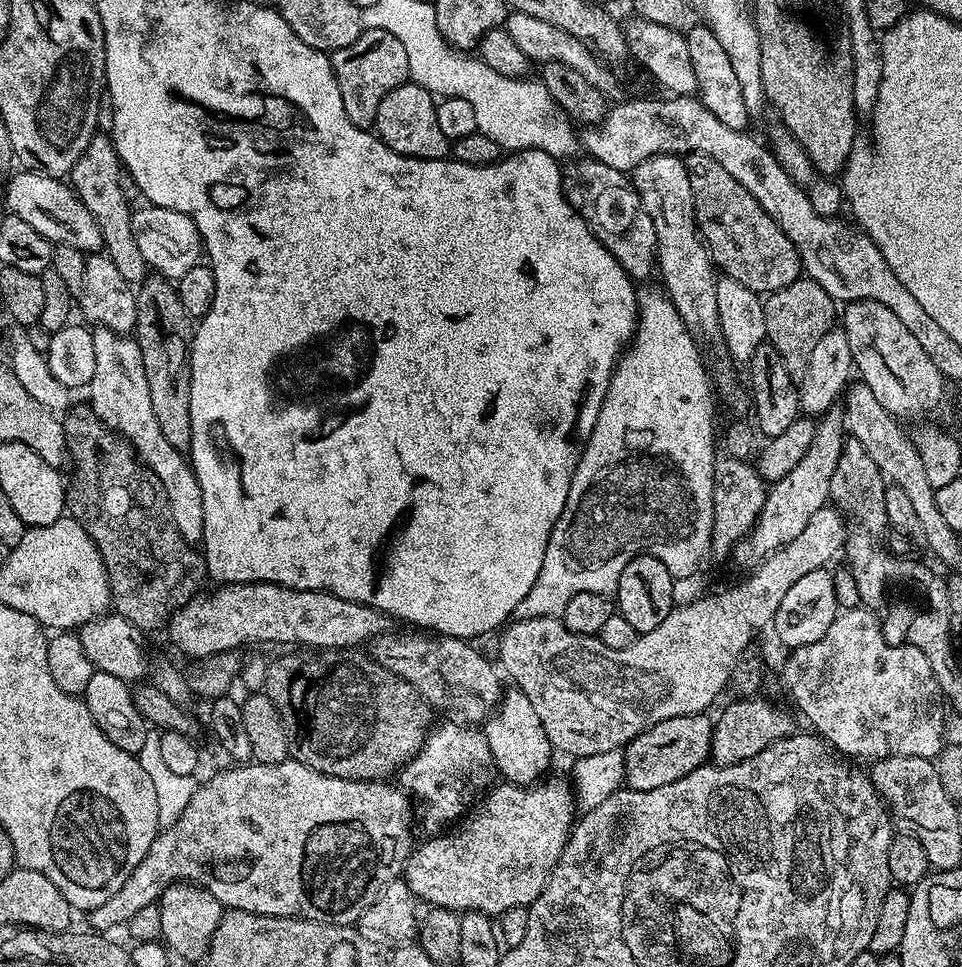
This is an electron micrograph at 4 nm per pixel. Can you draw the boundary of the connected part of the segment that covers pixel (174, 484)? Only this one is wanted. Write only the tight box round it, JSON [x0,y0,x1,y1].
[86,327,204,546]

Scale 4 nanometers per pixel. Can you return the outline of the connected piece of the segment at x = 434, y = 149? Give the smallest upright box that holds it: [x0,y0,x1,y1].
[374,82,450,160]

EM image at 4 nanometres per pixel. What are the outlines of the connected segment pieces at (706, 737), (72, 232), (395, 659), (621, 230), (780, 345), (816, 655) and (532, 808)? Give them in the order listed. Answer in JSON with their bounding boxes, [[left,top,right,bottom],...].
[[623,712,713,790],[4,170,103,254],[370,632,504,722],[563,156,657,282],[763,278,838,382],[784,606,946,760],[402,776,574,918]]

